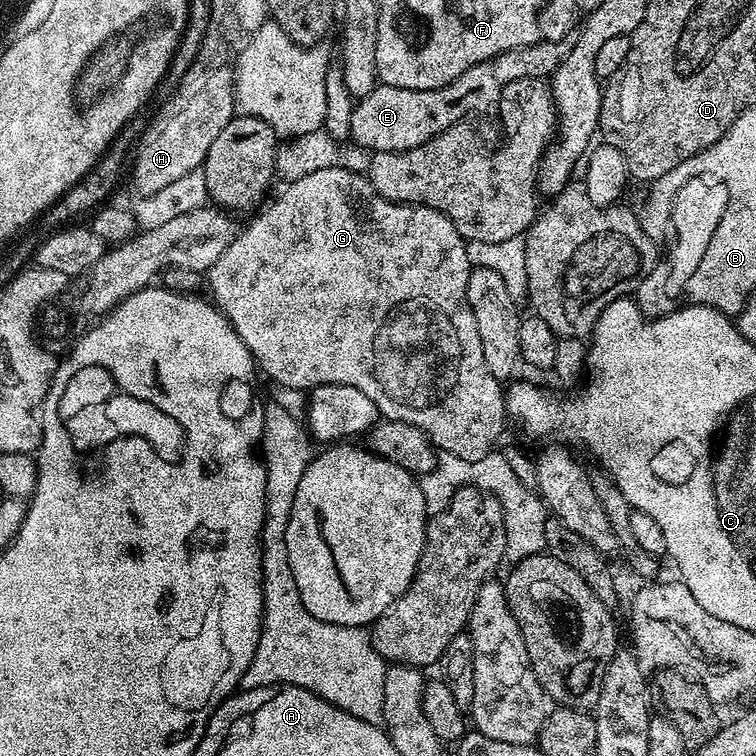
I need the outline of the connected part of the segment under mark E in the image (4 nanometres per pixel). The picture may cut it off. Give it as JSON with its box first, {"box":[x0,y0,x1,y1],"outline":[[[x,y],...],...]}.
{"box":[350,36,576,152],"outline":[[[576,36],[562,39],[540,39],[530,47],[516,47],[478,63],[451,84],[438,90],[403,90],[401,87],[378,84],[370,94],[361,97],[352,109],[350,120],[351,141],[369,152],[408,152],[424,145],[450,126],[475,115],[486,116],[499,109],[501,92],[510,82],[518,79],[551,77],[557,66],[574,48]]]}

